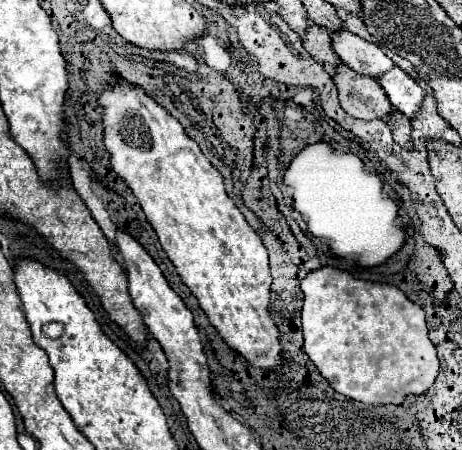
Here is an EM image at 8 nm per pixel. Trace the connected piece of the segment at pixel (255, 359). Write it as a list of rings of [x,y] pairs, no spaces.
[[[116,78],[114,84],[108,86],[100,96],[98,104],[104,108],[104,144],[112,154],[112,170],[126,180],[126,184],[138,198],[146,220],[156,230],[166,256],[174,264],[182,282],[198,298],[198,304],[208,316],[210,324],[234,352],[246,358],[248,364],[268,372],[286,372],[280,332],[268,312],[272,284],[268,252],[260,236],[236,208],[234,200],[228,198],[220,172],[216,172],[216,168],[206,160],[198,144],[186,136],[182,124],[160,104],[156,104],[154,98],[150,98],[142,88]]]

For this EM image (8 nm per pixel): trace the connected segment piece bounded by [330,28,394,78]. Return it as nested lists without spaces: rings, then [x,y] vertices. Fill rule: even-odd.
[[[346,28],[332,32],[330,38],[332,38],[332,48],[336,56],[360,74],[378,78],[380,74],[394,68],[394,62],[380,50],[380,46],[352,34]]]

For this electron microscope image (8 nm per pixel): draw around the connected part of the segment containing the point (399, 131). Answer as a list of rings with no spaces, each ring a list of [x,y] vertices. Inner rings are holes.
[[[390,112],[386,118],[386,124],[392,130],[392,138],[396,144],[400,144],[402,148],[412,148],[412,138],[410,138],[412,126],[402,112],[394,112],[394,114]]]

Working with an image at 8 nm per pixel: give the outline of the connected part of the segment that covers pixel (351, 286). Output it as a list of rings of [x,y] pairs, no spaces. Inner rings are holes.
[[[332,266],[310,272],[300,288],[304,292],[304,350],[336,392],[362,404],[404,404],[406,396],[420,396],[434,384],[440,364],[428,338],[424,310],[410,302],[402,290],[388,284],[374,286]]]

